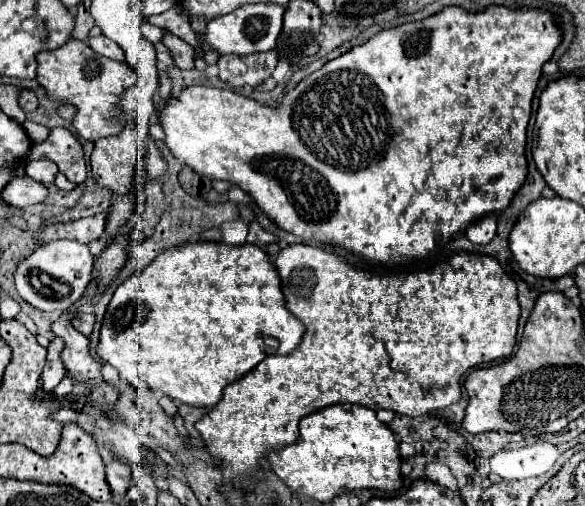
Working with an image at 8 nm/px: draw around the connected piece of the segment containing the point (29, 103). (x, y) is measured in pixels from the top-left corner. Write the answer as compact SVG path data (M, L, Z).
M25 89L25 91L21 93L21 97L19 97L19 105L23 107L23 111L25 111L25 113L31 113L31 111L35 111L35 109L37 109L39 101L37 101L37 97L35 97L35 93L33 93L33 91Z

